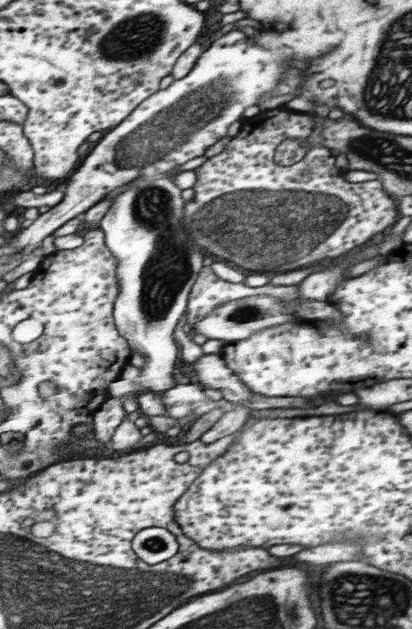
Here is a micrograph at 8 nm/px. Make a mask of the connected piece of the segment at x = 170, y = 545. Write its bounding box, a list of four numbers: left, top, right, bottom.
[133,527,179,565]

